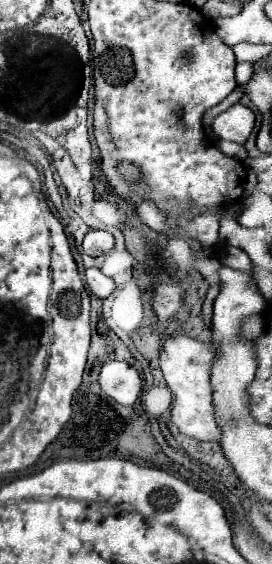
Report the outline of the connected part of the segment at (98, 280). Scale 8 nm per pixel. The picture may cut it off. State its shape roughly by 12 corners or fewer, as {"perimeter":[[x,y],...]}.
{"perimeter":[[100,268],[84,272],[86,284],[94,296],[108,298],[114,280],[104,276]]}

